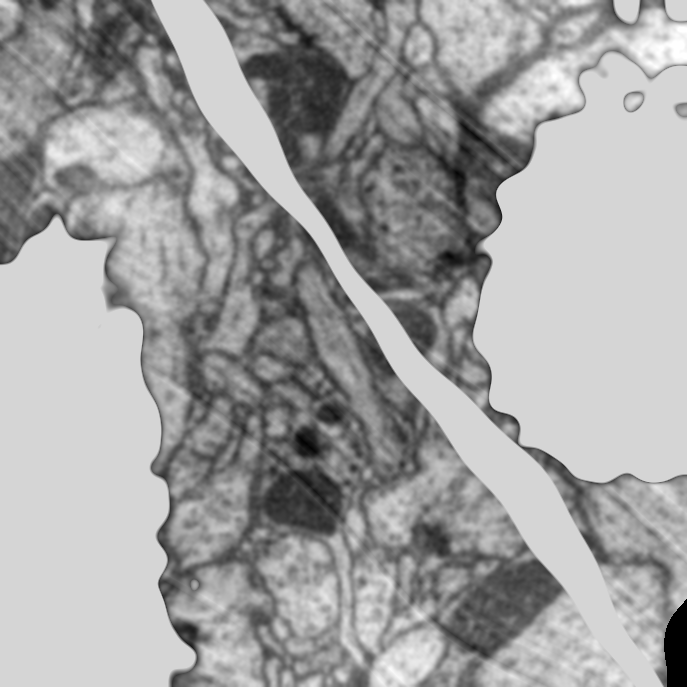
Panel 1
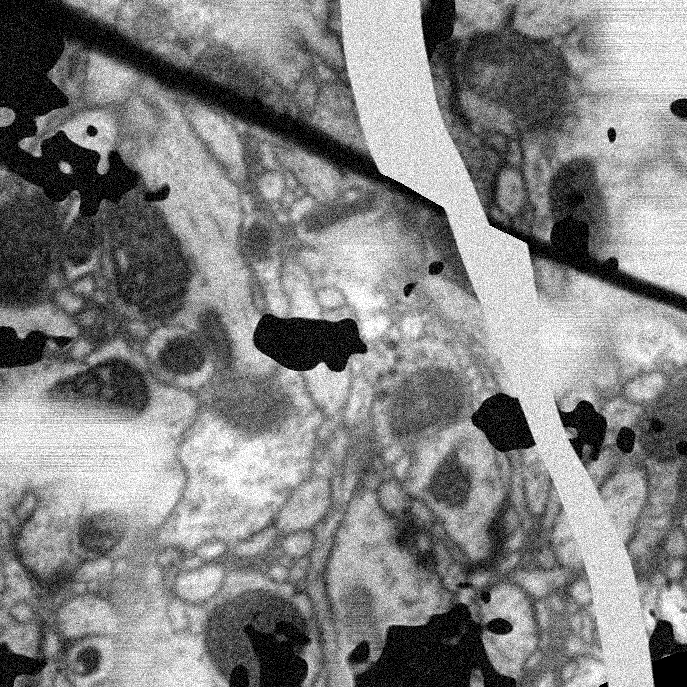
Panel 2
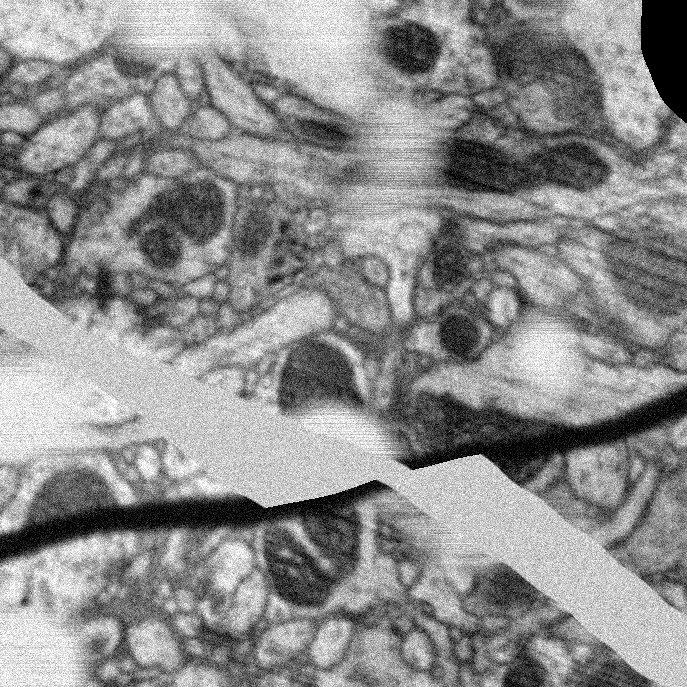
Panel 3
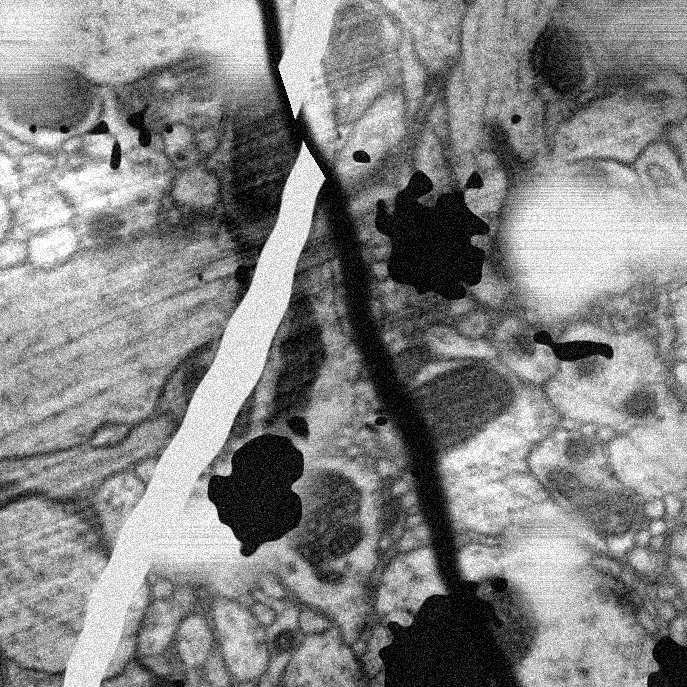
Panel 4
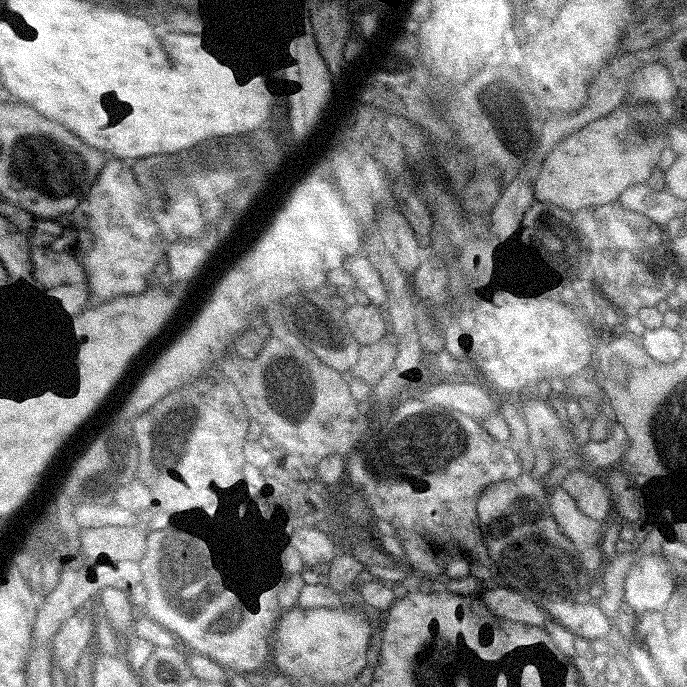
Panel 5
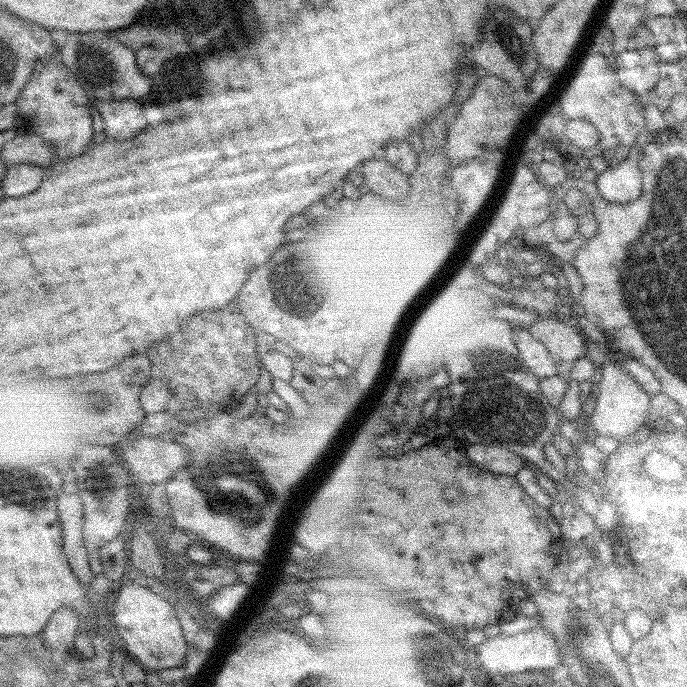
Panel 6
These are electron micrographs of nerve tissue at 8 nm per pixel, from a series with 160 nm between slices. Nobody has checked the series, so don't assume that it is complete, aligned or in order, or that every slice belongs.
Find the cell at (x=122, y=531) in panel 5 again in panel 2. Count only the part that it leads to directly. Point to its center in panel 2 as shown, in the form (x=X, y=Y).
(x=620, y=415)

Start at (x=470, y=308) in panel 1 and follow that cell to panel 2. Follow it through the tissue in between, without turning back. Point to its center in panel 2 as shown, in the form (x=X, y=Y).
(x=510, y=190)

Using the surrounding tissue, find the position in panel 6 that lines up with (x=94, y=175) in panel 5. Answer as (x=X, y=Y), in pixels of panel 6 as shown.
(x=27, y=57)

